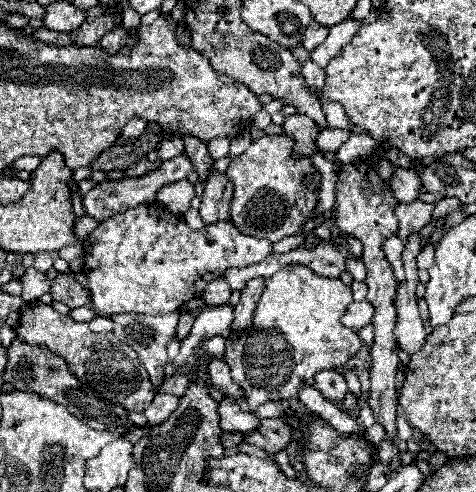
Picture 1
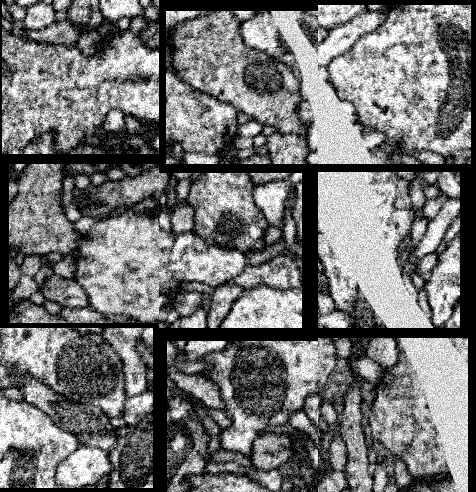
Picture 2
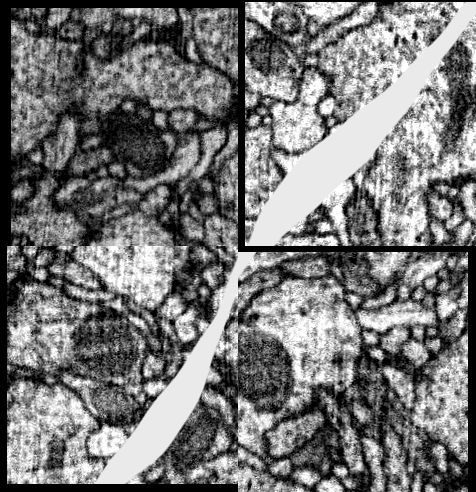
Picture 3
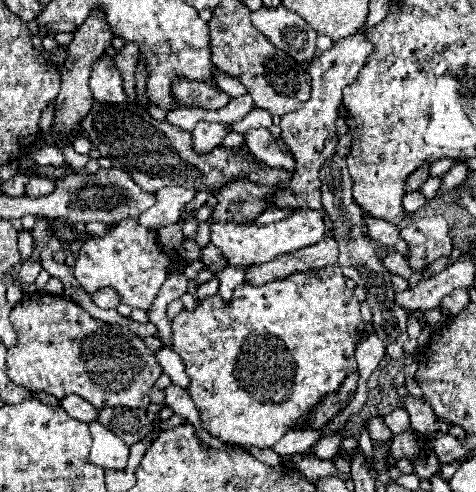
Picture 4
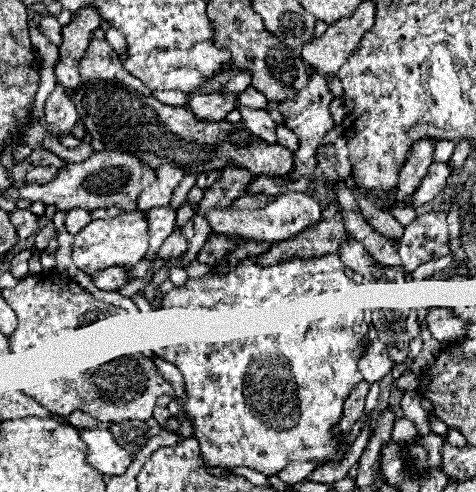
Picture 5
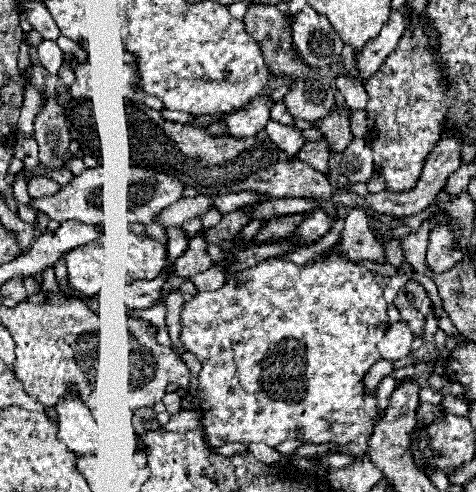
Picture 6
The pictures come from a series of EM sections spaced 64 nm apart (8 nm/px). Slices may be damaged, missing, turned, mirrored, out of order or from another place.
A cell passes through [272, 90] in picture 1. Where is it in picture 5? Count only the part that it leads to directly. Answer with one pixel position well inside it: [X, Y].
[277, 72]

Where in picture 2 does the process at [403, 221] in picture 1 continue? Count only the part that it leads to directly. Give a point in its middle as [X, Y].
[431, 208]

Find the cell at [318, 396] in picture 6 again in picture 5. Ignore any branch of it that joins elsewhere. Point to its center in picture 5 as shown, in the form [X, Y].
[266, 379]

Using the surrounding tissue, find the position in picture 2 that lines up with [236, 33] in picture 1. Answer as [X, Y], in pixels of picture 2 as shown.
[224, 51]

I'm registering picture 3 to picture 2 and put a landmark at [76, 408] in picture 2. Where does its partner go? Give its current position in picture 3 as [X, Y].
[100, 387]

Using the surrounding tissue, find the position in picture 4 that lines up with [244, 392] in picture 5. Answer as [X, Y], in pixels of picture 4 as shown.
[239, 372]

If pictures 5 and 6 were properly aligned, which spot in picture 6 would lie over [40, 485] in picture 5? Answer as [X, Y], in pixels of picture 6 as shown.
[23, 475]

